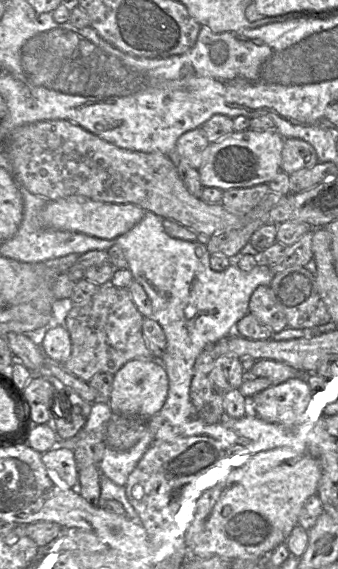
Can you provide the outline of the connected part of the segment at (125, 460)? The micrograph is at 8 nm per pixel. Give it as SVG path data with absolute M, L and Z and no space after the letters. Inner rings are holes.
M147 426L146 434L129 450L120 452L107 446L99 464L102 476L109 478L119 486L125 487L130 474L152 443L153 433Z

